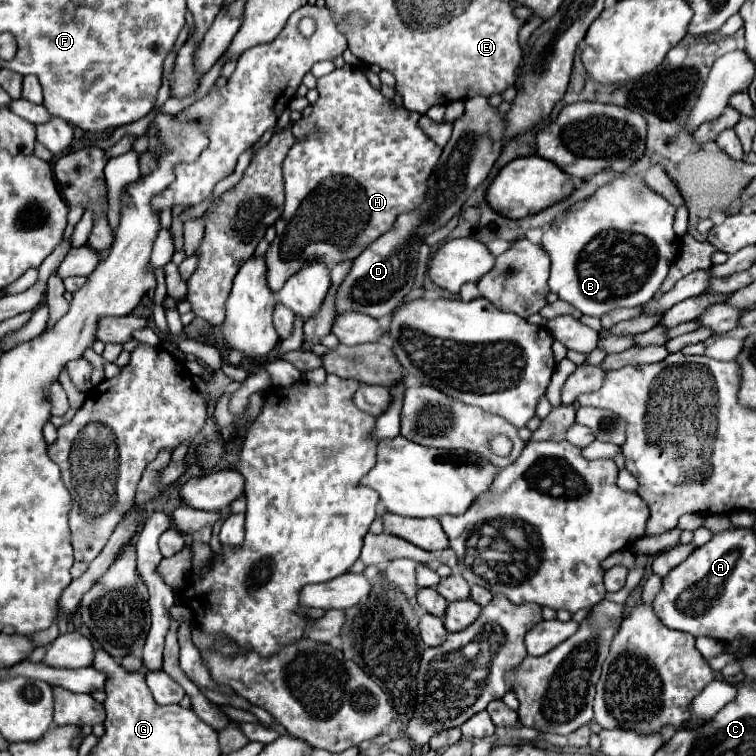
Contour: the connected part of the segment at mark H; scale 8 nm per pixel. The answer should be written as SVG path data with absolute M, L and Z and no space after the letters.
M344 64L342 68L318 78L318 92L320 98L314 104L312 114L308 118L300 118L290 128L298 140L312 132L320 132L322 138L318 138L318 144L294 144L282 166L286 204L282 216L274 224L278 236L266 252L268 286L272 292L280 290L290 276L310 262L320 260L330 268L340 262L354 260L374 240L394 228L398 214L418 210L426 200L428 178L442 152L442 148L420 128L420 114L384 98L356 66Z

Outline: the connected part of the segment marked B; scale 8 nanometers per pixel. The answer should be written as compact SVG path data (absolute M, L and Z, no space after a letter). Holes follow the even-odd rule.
M618 176L606 186L598 188L584 202L576 202L562 218L556 218L542 236L542 248L550 254L552 270L548 286L562 300L578 308L586 316L602 316L616 308L642 306L662 286L670 264L674 264L680 248L680 240L672 230L676 208L658 192L650 190L642 176ZM632 234L646 236L648 240L632 240Z

